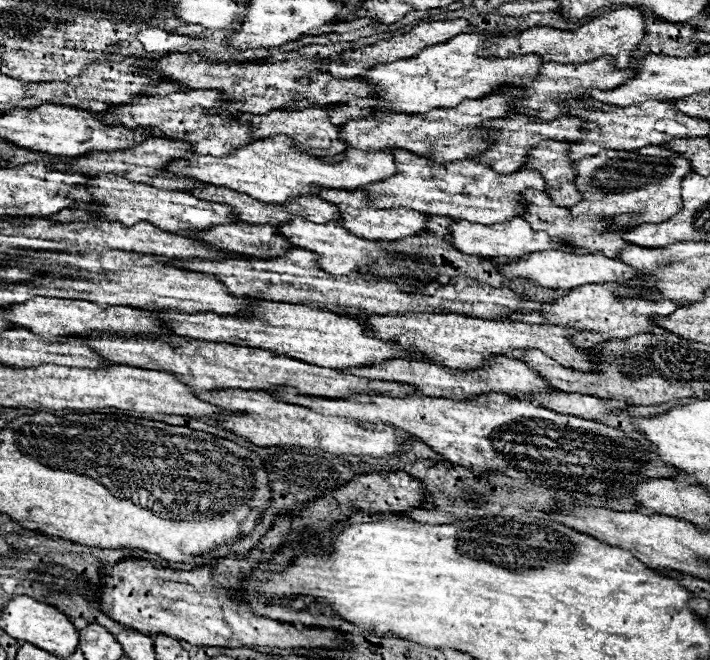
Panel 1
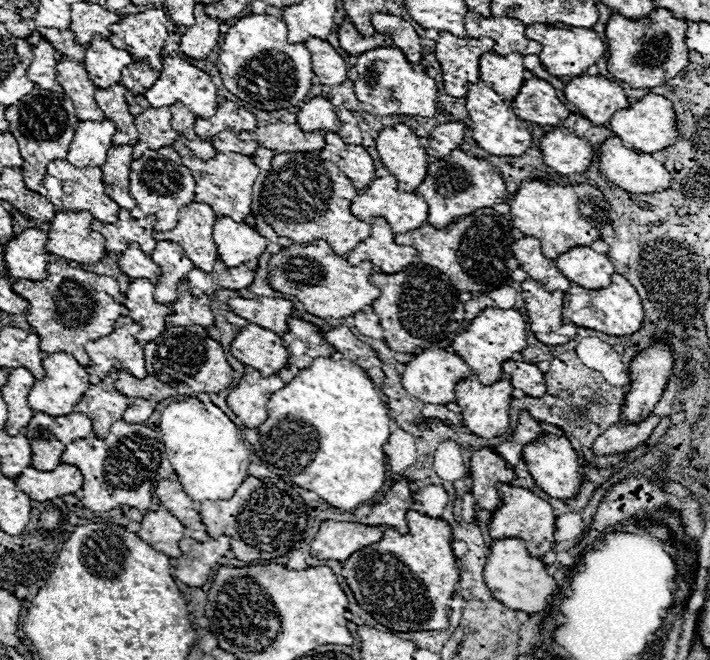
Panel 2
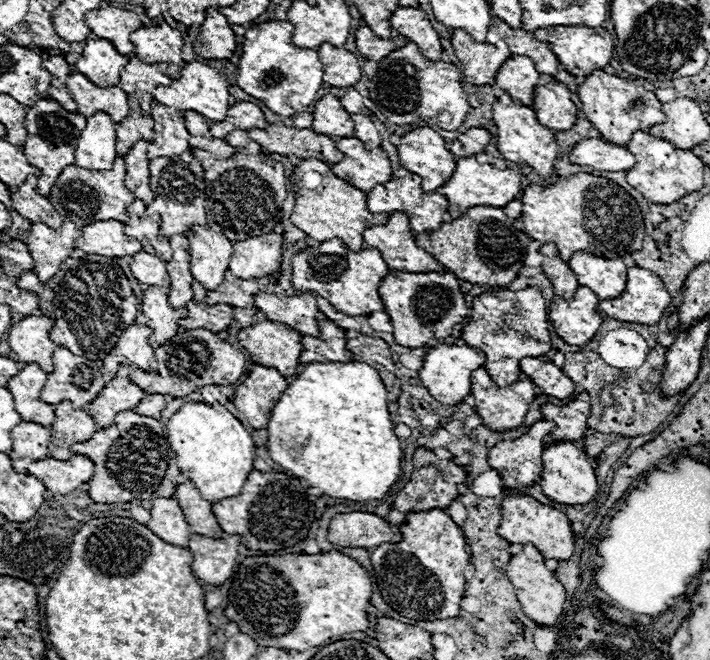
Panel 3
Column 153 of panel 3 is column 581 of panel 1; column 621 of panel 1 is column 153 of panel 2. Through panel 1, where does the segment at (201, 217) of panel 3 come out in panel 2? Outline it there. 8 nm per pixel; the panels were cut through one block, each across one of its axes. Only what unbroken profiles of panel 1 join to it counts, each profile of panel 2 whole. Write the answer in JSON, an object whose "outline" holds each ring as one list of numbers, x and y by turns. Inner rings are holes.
{"outline":[[160,148,152,152,144,152,142,158,132,162,132,174,130,174,130,192,136,198,136,208,132,208,132,216,156,216,154,230,172,230,178,224,180,208,194,202,194,190,196,182,188,168,180,164,180,156,174,148]]}

